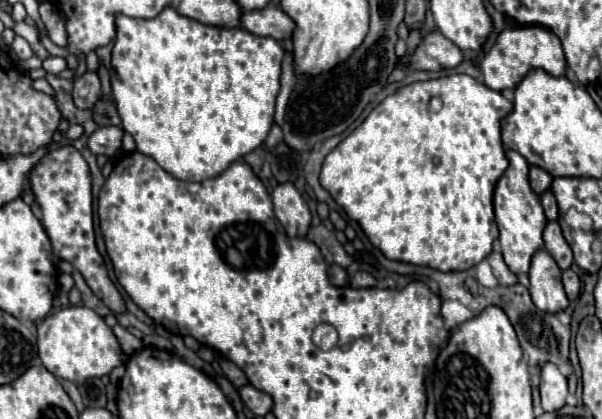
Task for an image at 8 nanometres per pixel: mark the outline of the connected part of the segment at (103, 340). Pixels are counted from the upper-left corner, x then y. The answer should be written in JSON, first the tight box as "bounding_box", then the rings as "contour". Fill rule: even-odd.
{"bounding_box":[36,306,126,384],"contour":[[[84,306],[62,308],[38,320],[36,330],[38,330],[38,356],[46,370],[54,372],[56,378],[82,384],[86,378],[106,376],[110,374],[112,368],[126,362],[126,354],[122,352],[112,328],[108,328],[104,318],[90,308]]]}

